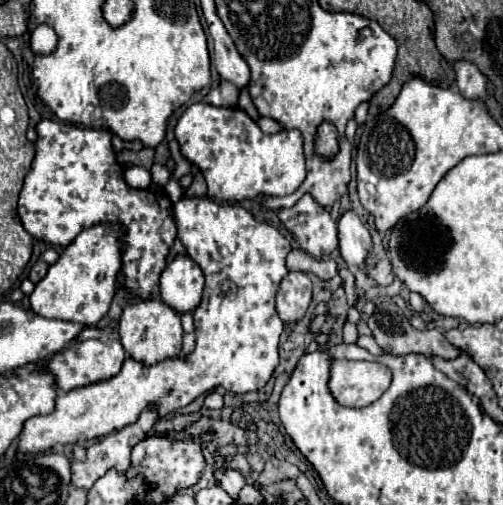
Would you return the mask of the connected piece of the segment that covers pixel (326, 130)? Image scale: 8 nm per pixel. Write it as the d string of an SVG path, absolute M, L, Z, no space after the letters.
M322 124L316 136L316 152L332 158L338 152L338 134L332 124Z

